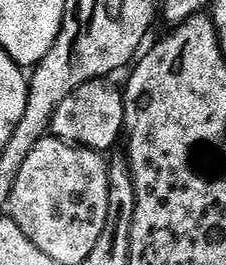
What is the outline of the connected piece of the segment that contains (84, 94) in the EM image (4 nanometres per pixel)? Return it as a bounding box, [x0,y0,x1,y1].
[51,79,125,154]

